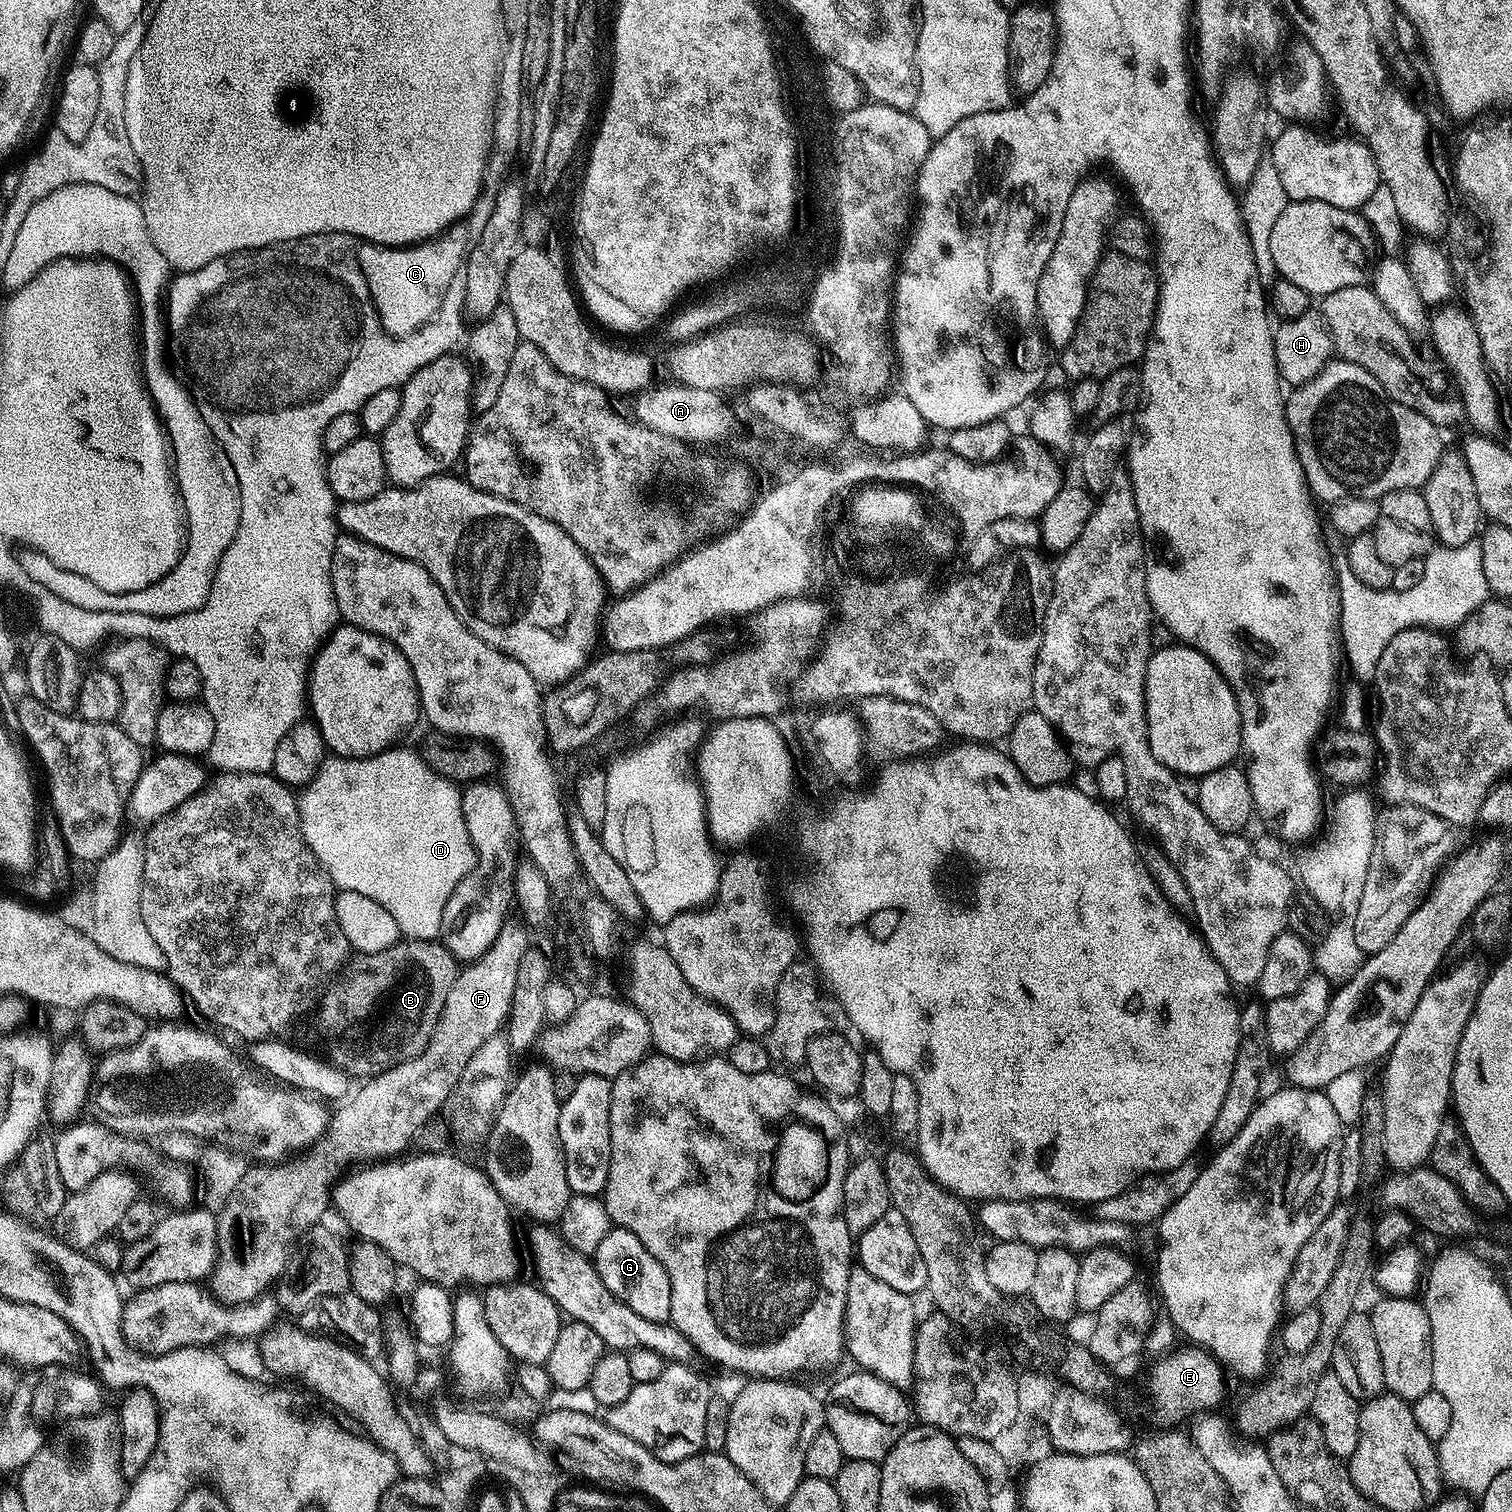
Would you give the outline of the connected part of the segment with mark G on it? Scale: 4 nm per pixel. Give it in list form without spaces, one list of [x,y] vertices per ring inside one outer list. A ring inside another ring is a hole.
[[[613,1227],[611,1232],[602,1238],[602,1246],[598,1246],[594,1257],[594,1263],[606,1290],[614,1294],[634,1314],[642,1314],[642,1318],[650,1318],[650,1322],[669,1323],[670,1314],[670,1278],[666,1278],[666,1270],[662,1270],[662,1262],[630,1234],[630,1230]]]

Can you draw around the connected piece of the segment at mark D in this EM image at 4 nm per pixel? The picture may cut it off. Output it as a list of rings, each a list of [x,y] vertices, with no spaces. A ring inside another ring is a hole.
[[[393,746],[387,752],[379,752],[377,756],[367,756],[361,760],[337,755],[325,759],[320,769],[317,770],[316,777],[308,784],[303,785],[301,792],[304,793],[299,793],[300,825],[304,831],[304,841],[310,846],[310,850],[318,858],[321,868],[328,873],[328,877],[332,879],[332,883],[336,885],[337,889],[357,891],[358,894],[364,894],[367,898],[378,902],[383,909],[390,912],[399,931],[407,939],[435,941],[440,935],[442,914],[454,886],[461,880],[465,872],[470,871],[476,865],[476,848],[472,844],[462,814],[461,789],[445,776],[440,776],[434,770],[430,770],[430,766],[426,766],[426,762],[420,757],[419,751],[412,749],[411,752],[408,748],[400,747]]]

